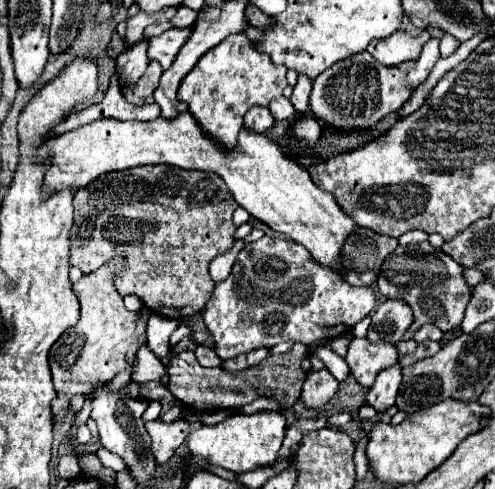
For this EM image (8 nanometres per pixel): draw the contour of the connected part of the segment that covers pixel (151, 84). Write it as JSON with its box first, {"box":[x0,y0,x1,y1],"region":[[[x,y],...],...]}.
{"box":[122,61,162,105],"region":[[[156,61],[148,63],[146,73],[140,77],[140,81],[136,85],[128,85],[122,89],[122,95],[126,97],[126,101],[130,101],[132,105],[148,105],[154,103],[154,91],[158,85],[158,79],[162,75],[162,67],[156,65]]]}

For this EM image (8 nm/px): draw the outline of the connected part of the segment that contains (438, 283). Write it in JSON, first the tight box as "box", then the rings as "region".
{"box":[378,241,472,339],"region":[[[428,241],[398,245],[380,267],[378,289],[386,299],[400,299],[412,307],[414,325],[408,329],[404,339],[412,339],[414,331],[426,323],[434,323],[440,331],[456,329],[462,323],[464,309],[472,297],[472,287],[466,285],[462,267]]]}

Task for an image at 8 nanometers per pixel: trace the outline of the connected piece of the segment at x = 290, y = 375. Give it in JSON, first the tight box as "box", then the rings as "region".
{"box":[168,343,308,411],"region":[[[294,343],[290,351],[282,355],[270,355],[252,369],[246,369],[240,373],[224,373],[220,367],[214,367],[214,369],[202,367],[194,351],[187,350],[177,354],[170,361],[168,389],[178,403],[188,405],[192,409],[200,409],[200,411],[246,405],[246,403],[252,403],[256,397],[272,397],[282,405],[282,409],[290,409],[300,397],[300,389],[306,379],[304,369],[302,369],[302,361],[306,357],[308,357],[306,345]]]}

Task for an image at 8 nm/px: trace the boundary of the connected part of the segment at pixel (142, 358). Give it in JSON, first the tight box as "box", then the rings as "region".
{"box":[132,345,164,383],"region":[[[148,345],[140,347],[136,353],[134,361],[134,371],[132,371],[132,381],[136,383],[148,383],[148,381],[158,381],[164,375],[164,365],[162,361],[150,351]]]}

